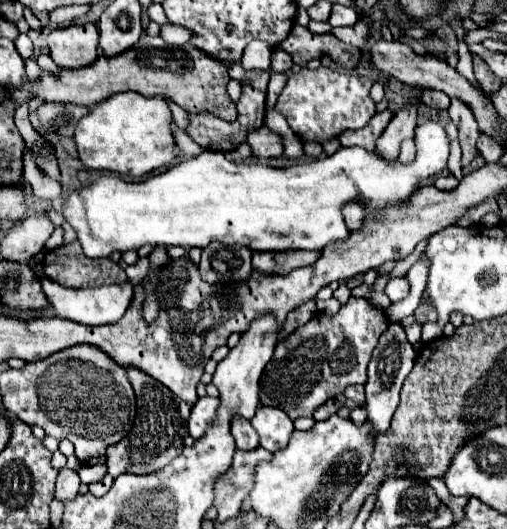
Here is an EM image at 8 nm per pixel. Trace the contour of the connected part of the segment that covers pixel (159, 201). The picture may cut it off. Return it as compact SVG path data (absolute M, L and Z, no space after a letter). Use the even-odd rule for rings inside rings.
M428 121L424 125L418 125L415 128L414 136L416 146L416 159L414 163L410 165L402 165L402 163L388 163L384 161L382 157L378 157L376 153L368 153L368 151L362 151L362 147L340 147L332 157L326 157L326 159L314 159L310 163L300 163L300 165L294 165L294 167L288 167L288 169L274 169L274 167L266 167L266 165L238 165L238 163L232 163L228 161L220 151L210 151L206 149L202 155L190 159L190 161L182 161L178 165L174 165L172 169L168 169L166 173L162 175L154 175L154 177L148 177L146 181L140 181L140 183L126 183L118 177L100 177L98 181L94 181L92 185L88 187L82 187L80 191L74 191L70 195L70 199L64 203L62 207L62 215L64 219L76 229L78 233L78 241L82 243L82 249L84 249L84 255L86 257L92 257L92 259L100 259L100 257L108 257L112 251L128 251L128 249L138 249L146 243L150 245L184 245L184 247L206 247L210 241L222 241L222 243L230 243L230 245L246 245L250 247L252 251L286 251L286 249L324 249L330 241L336 241L336 239L346 239L348 235L348 227L342 219L342 205L350 199L356 199L364 209L370 209L370 211L384 211L386 205L394 205L394 207L400 207L402 201L406 201L420 185L420 181L428 179L430 175L436 175L440 173L444 167L446 167L446 161L448 161L448 137L446 137L446 131L440 123L434 123L434 121Z

